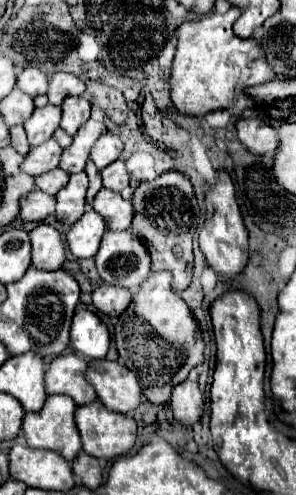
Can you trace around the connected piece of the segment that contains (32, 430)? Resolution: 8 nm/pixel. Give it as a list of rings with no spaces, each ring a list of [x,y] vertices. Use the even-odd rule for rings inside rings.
[[[64,394],[48,396],[48,400],[40,412],[26,412],[24,422],[22,422],[22,430],[24,430],[28,446],[54,450],[60,456],[64,456],[68,462],[72,462],[76,458],[76,454],[82,450],[80,434],[74,424],[74,412],[76,412],[76,404],[72,402],[70,396],[64,396]]]

